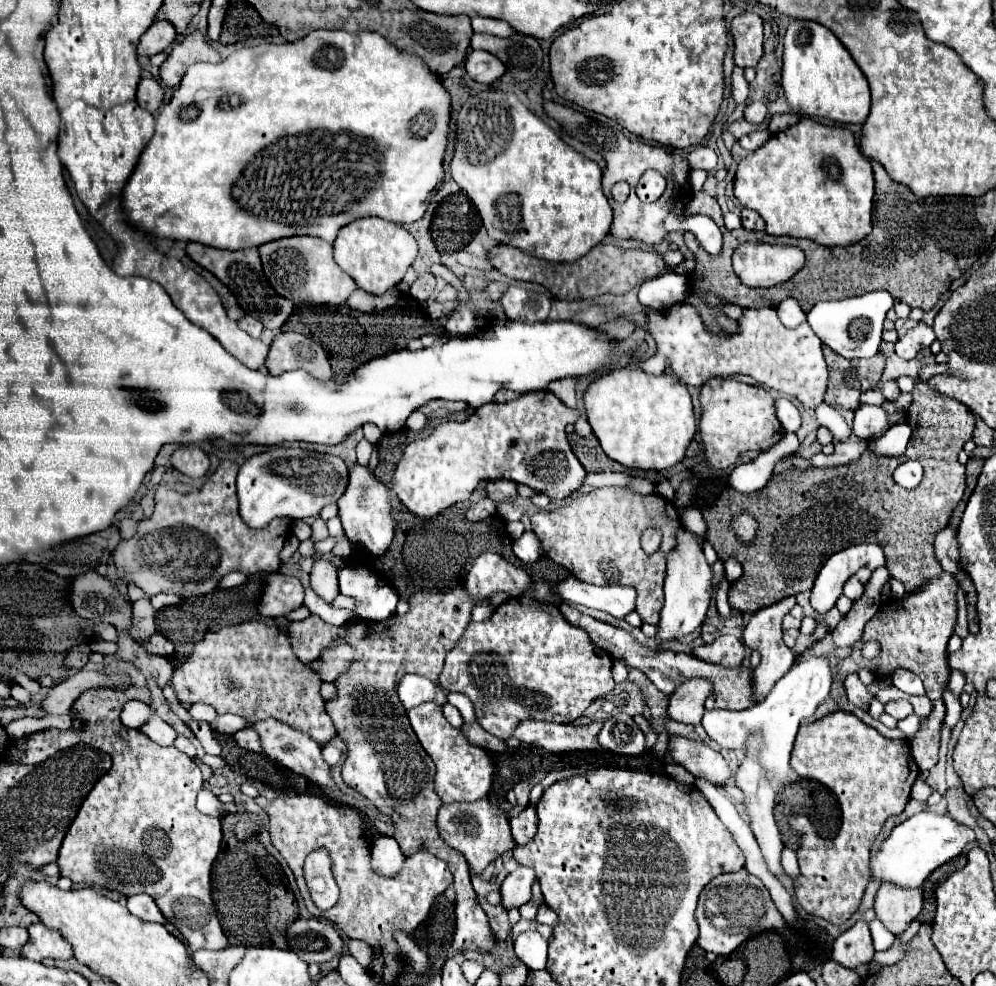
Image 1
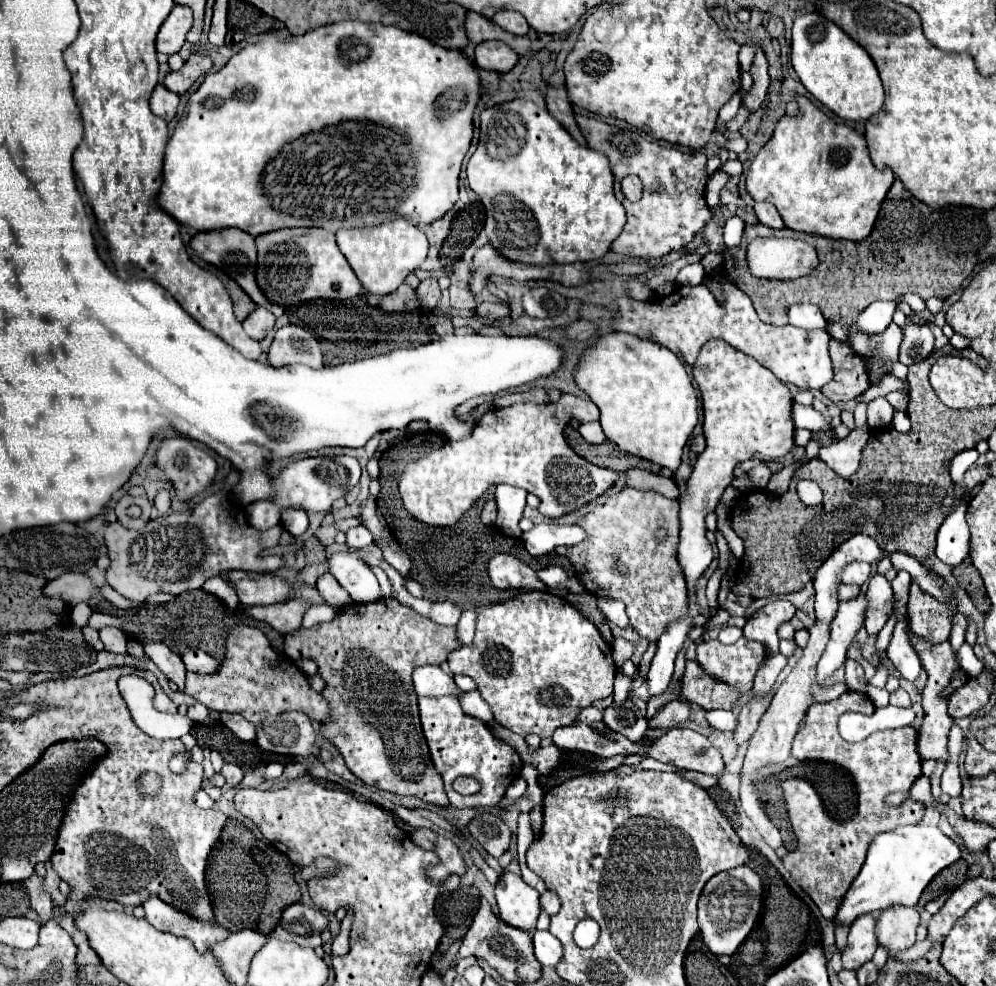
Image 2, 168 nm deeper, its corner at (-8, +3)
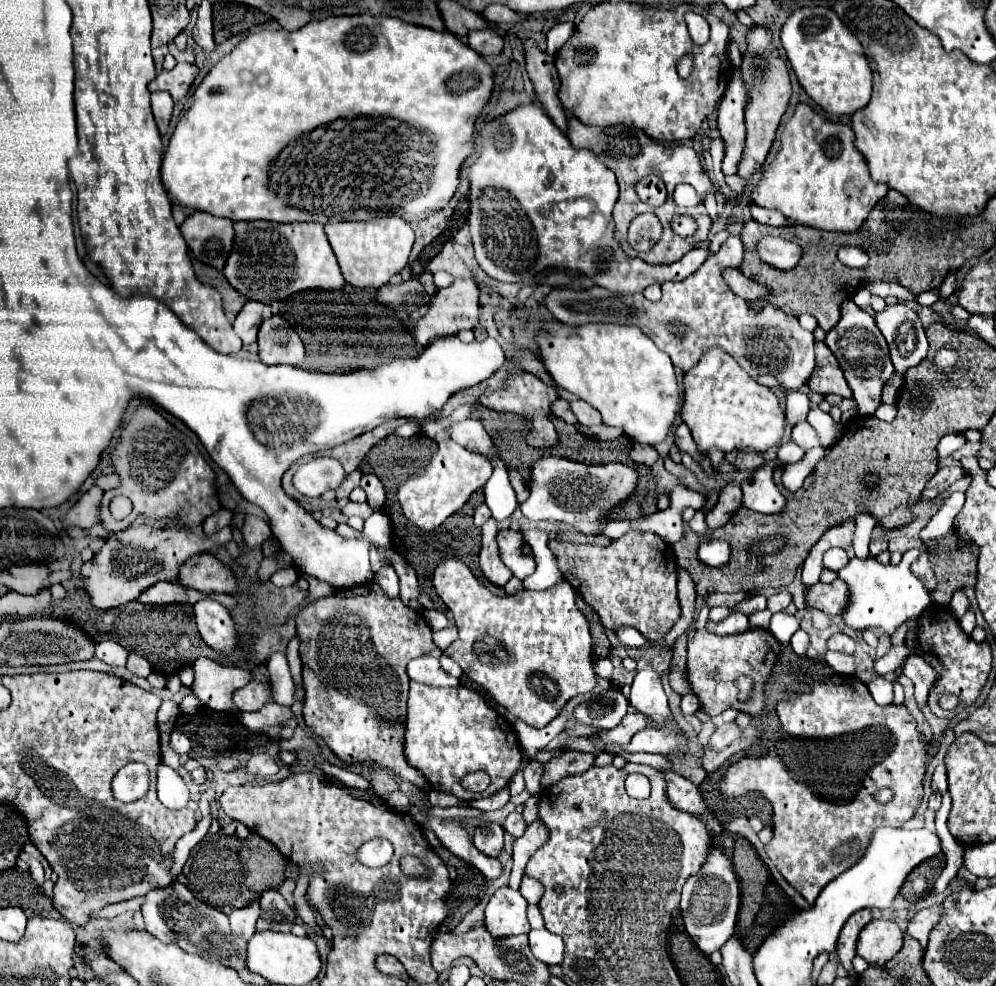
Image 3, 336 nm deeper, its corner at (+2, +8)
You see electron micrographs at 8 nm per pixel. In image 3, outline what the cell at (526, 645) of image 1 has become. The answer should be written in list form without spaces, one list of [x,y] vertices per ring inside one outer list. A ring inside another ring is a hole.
[[[445,559],[435,567],[433,585],[443,603],[451,609],[459,637],[443,651],[455,659],[463,673],[467,673],[477,685],[481,685],[499,705],[503,705],[515,719],[523,719],[531,727],[545,727],[559,715],[563,705],[579,695],[589,693],[595,687],[591,635],[585,615],[575,605],[575,589],[567,581],[545,591],[519,591],[515,595],[497,597],[485,589],[471,569],[457,559]]]

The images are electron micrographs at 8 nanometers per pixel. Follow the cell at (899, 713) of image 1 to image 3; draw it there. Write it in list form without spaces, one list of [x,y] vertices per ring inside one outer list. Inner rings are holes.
[[[877,675],[873,681],[867,683],[867,689],[873,695],[873,699],[875,699],[877,705],[893,703],[893,683],[887,677]]]

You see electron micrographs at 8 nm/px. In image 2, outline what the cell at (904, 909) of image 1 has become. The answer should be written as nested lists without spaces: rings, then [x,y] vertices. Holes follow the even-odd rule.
[[[897,906],[897,908],[885,908],[877,920],[877,938],[879,944],[883,944],[889,954],[901,952],[915,944],[915,930],[919,926],[919,910],[915,906]]]

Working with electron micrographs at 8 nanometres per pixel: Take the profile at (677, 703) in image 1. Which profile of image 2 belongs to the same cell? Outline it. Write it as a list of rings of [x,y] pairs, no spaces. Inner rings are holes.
[[[671,700],[669,704],[665,704],[651,720],[649,720],[649,728],[675,728],[681,726],[683,722],[687,722],[691,716],[691,704],[687,700]]]

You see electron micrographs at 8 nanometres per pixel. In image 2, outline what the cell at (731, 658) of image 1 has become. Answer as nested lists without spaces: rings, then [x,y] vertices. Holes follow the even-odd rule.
[[[743,636],[729,646],[719,640],[703,640],[697,646],[697,662],[711,676],[727,682],[741,694],[753,688],[753,678],[763,658],[765,648]]]

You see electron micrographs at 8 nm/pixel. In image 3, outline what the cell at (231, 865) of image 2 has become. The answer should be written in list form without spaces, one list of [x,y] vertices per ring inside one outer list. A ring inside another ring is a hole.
[[[215,833],[207,835],[191,849],[191,855],[177,881],[203,903],[217,907],[223,913],[231,913],[233,909],[249,905],[253,899],[261,897],[263,891],[277,889],[285,879],[285,865],[287,859],[279,853],[279,849],[255,833],[251,833],[247,839]]]

